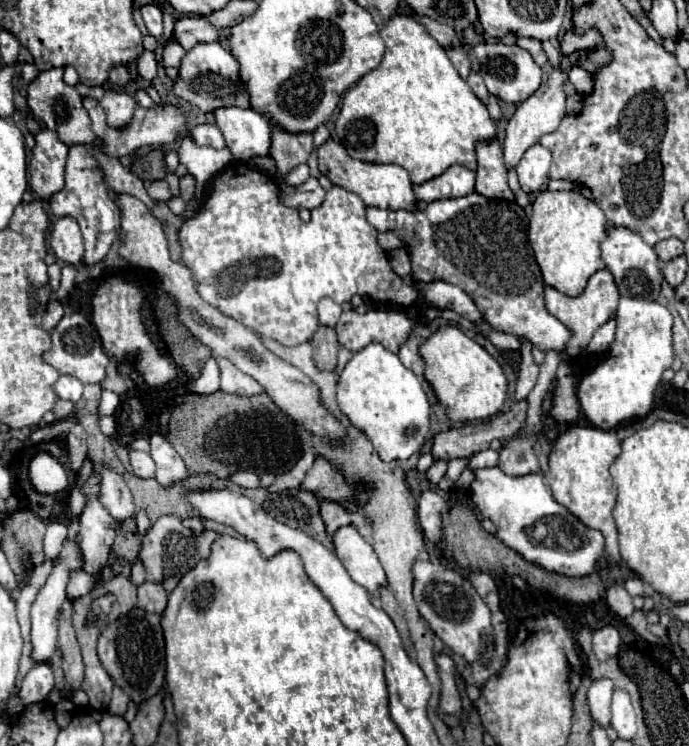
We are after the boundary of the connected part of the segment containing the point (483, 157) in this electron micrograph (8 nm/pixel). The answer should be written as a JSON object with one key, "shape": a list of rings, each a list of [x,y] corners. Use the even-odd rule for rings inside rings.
{"shape":[[[497,138],[479,140],[477,152],[477,184],[475,192],[485,198],[513,200],[513,192],[507,186],[507,168],[503,164],[503,150]]]}

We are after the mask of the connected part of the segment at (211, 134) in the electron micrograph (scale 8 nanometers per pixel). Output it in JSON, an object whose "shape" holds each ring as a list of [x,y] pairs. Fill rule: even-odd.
{"shape":[[[215,124],[195,126],[189,134],[191,134],[191,140],[193,140],[197,146],[211,146],[211,148],[215,148],[215,150],[225,148],[225,138],[223,138],[223,134],[219,132],[219,128],[217,128]]]}

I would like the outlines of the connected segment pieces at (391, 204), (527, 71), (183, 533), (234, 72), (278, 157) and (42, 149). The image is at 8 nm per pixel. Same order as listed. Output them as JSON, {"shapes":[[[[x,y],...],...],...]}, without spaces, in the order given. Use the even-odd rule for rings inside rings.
{"shapes":[[[[327,140],[319,150],[319,170],[325,174],[335,186],[341,186],[365,202],[365,206],[377,206],[377,208],[389,208],[389,210],[417,210],[417,196],[413,192],[411,180],[407,170],[403,170],[397,164],[369,164],[369,162],[355,162],[347,150],[335,140]]],[[[489,40],[483,44],[471,46],[469,60],[471,60],[471,70],[475,70],[485,80],[489,94],[509,104],[525,102],[531,94],[535,94],[535,90],[539,90],[543,82],[541,68],[533,62],[531,54],[527,50],[521,50],[519,46],[503,46],[497,40]]],[[[161,516],[153,524],[153,528],[143,536],[143,548],[139,554],[139,560],[145,564],[147,580],[163,582],[167,586],[167,592],[171,592],[179,580],[197,566],[197,562],[205,560],[211,554],[213,542],[219,538],[215,530],[205,528],[203,532],[193,532],[181,524],[175,516]]],[[[219,42],[197,44],[183,56],[179,66],[179,80],[173,82],[173,92],[177,98],[201,108],[203,112],[215,112],[217,108],[229,108],[229,106],[249,106],[243,82],[239,94],[239,64]],[[233,84],[235,84],[235,94],[233,94]]],[[[273,128],[271,158],[275,160],[275,166],[277,166],[277,172],[275,172],[277,180],[283,180],[299,164],[305,164],[311,152],[313,152],[311,134],[287,134],[279,128]]],[[[41,130],[35,136],[33,158],[29,164],[29,186],[41,200],[51,200],[63,188],[63,168],[69,146],[59,142],[51,130]]]]}

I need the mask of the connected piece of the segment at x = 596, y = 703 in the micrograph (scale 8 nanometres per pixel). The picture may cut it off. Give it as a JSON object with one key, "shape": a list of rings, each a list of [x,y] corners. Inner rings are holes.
{"shape":[[[595,680],[589,688],[589,706],[591,714],[597,720],[597,726],[607,728],[611,722],[611,696],[613,696],[613,682],[611,680]]]}

